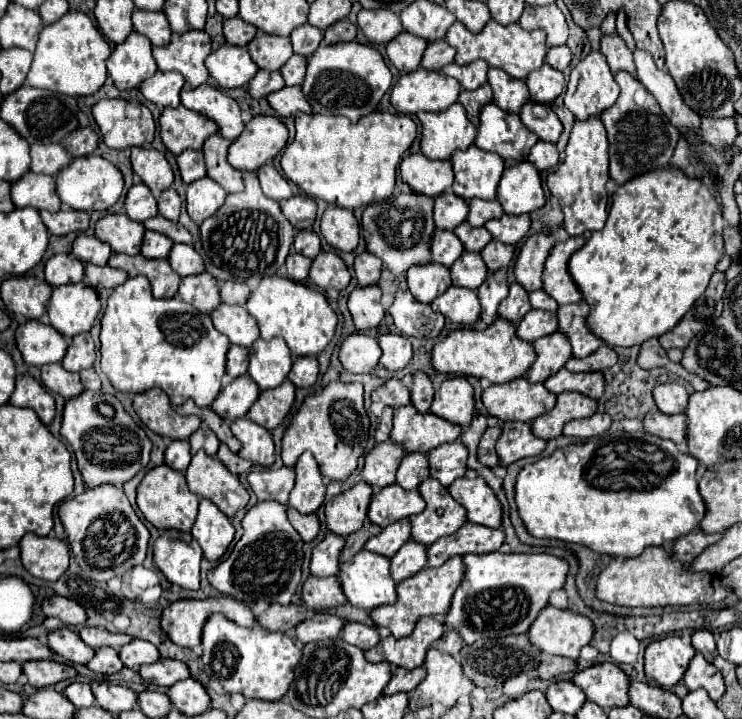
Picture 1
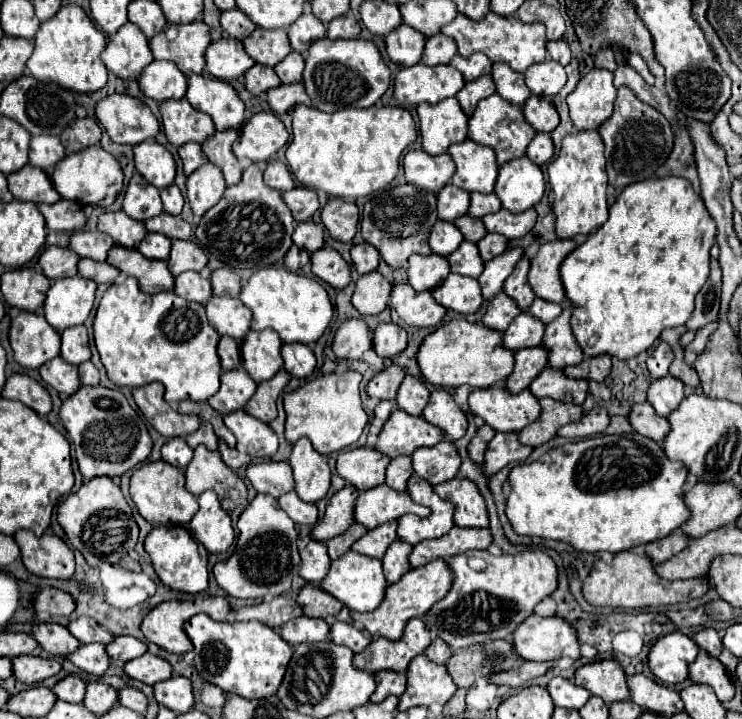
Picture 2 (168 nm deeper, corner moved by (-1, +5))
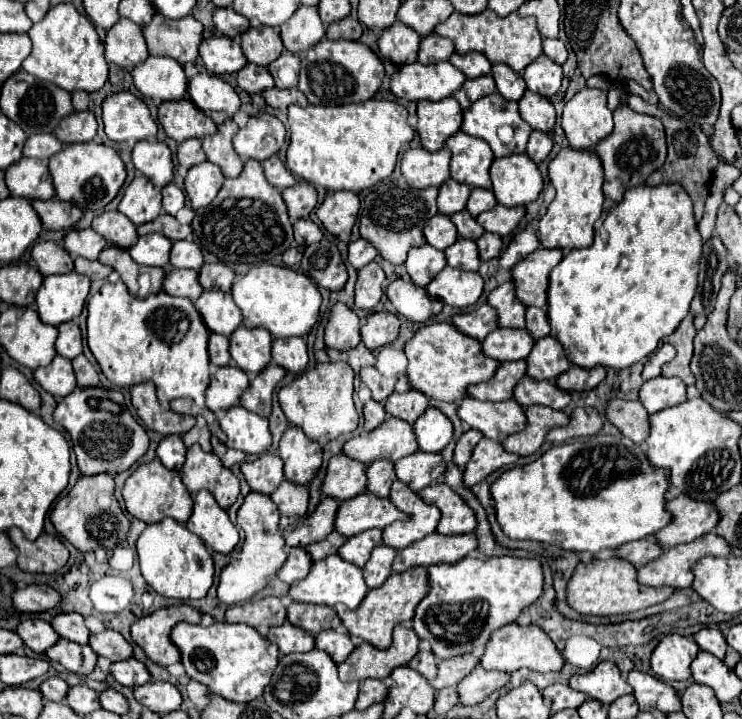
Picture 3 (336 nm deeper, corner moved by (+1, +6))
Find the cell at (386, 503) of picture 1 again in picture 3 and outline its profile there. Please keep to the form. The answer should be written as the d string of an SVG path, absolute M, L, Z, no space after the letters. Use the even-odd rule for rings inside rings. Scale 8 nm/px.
M363 492L357 498L339 502L335 514L335 530L349 538L369 528L385 528L391 522L405 518L407 514L397 510L389 498L381 500L369 492Z

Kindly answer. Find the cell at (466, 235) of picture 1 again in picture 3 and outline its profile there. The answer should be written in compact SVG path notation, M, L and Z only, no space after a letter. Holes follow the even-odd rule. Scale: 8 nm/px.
M461 210L457 214L451 216L453 224L457 226L457 232L461 238L469 238L469 240L477 240L479 234L483 234L485 230L477 224L477 220L467 212L467 210Z

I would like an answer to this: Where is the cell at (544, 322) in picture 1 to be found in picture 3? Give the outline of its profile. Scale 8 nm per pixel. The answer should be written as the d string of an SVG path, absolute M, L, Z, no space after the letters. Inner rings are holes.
M497 328L481 342L483 354L497 362L523 360L529 356L531 346L533 338L529 336L527 330L509 330L509 328Z

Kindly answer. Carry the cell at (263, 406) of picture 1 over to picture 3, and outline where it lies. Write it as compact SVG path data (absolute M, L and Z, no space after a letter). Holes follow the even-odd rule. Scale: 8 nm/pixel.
M277 364L265 366L265 370L261 370L261 374L257 374L249 384L249 388L243 392L239 404L263 418L269 418L273 390L283 376L285 376L285 370L281 366Z

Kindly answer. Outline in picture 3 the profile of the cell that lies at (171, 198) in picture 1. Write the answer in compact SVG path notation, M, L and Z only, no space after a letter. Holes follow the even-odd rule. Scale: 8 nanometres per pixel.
M175 182L167 184L161 192L163 192L163 210L167 214L175 216L183 208L183 204L185 204L185 194L175 186Z

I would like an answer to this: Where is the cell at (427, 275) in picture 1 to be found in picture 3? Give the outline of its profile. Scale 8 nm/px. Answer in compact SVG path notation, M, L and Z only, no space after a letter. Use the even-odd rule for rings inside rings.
M429 244L411 248L409 256L405 260L407 274L409 274L411 282L417 286L427 286L445 266L447 266L445 254L441 250L435 250Z

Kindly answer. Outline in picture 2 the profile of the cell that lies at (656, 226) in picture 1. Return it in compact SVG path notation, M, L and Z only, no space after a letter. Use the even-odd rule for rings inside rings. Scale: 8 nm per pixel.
M651 177L651 179L645 179L643 183L631 183L631 187L625 187L619 193L619 197L615 199L615 203L609 207L607 223L603 223L595 233L591 233L587 237L587 241L583 245L579 245L571 255L567 255L567 259L561 263L561 281L563 281L565 293L567 293L569 301L573 305L577 305L577 309L571 315L571 329L573 329L575 339L579 341L583 353L589 355L589 357L609 353L609 355L617 355L619 359L629 359L629 357L639 355L641 351L649 349L651 343L661 335L663 329L685 325L687 319L691 317L693 307L695 307L693 305L695 295L699 293L699 289L709 279L709 257L711 257L709 251L715 245L715 237L717 237L715 221L709 217L701 195L693 191L693 187L691 187L691 183L687 179L683 179L683 177L663 177L663 179Z

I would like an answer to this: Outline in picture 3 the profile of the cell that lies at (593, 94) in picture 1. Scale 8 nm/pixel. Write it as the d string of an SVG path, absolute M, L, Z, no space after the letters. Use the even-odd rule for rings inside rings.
M595 88L579 90L561 116L561 128L571 148L593 150L593 146L613 132L613 114L607 108L607 92Z

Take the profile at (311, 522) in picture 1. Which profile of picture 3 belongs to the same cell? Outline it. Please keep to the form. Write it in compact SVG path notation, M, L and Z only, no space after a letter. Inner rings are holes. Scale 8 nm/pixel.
M283 480L271 494L271 500L277 504L283 516L305 516L309 492L305 486L293 486L293 482Z

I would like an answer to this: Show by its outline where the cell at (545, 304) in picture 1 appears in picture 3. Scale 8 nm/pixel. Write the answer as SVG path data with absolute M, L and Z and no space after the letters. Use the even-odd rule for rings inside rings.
M527 308L525 318L527 318L527 330L529 330L529 334L535 340L539 340L541 336L549 334L549 322L547 322L545 310L541 310L541 308Z

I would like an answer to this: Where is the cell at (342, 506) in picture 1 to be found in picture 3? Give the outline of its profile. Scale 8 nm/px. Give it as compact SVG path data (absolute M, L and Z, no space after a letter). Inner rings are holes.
M321 498L315 512L283 530L283 538L287 546L299 546L305 548L313 542L325 540L329 532L333 532L333 522L337 514L337 502L333 498Z

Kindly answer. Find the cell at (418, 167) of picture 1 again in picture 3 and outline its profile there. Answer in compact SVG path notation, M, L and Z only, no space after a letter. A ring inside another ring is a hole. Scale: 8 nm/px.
M445 147L437 152L429 152L425 148L409 148L401 158L401 172L407 184L413 188L439 188L449 178L449 160L451 154Z

